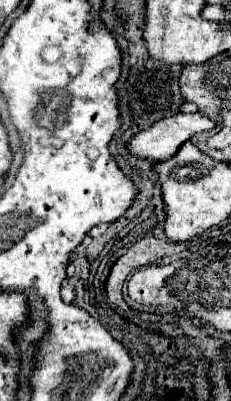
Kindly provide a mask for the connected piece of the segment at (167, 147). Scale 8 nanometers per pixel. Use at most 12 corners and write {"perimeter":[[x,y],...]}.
{"perimeter":[[203,114],[155,122],[129,142],[129,152],[163,162],[193,134],[213,130]]}

